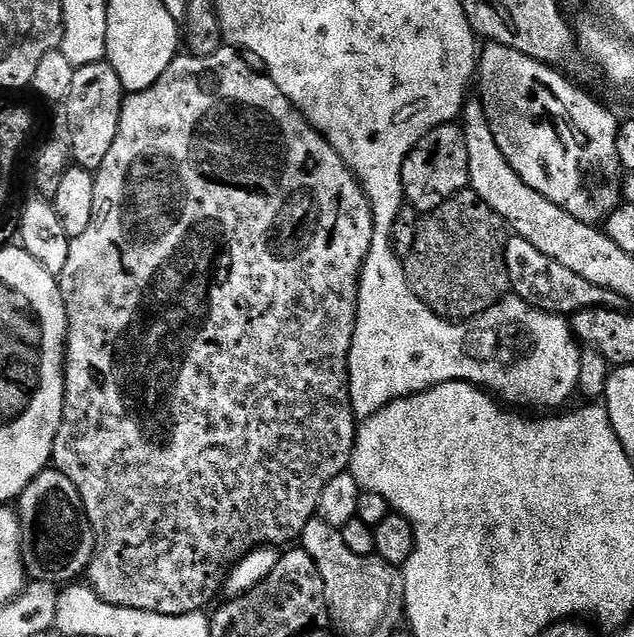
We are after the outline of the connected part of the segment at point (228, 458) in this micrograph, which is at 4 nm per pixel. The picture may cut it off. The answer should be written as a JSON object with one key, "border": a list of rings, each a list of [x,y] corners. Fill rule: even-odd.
{"border":[[[228,46],[219,48],[208,54],[178,54],[171,62],[171,66],[167,66],[167,70],[163,70],[159,82],[155,82],[147,90],[130,92],[124,97],[115,142],[111,142],[111,150],[107,150],[107,158],[103,158],[101,167],[96,169],[93,177],[95,198],[93,199],[91,226],[87,226],[87,230],[83,230],[83,234],[70,239],[67,266],[63,266],[59,277],[67,321],[65,363],[63,365],[65,399],[61,405],[61,425],[53,439],[51,464],[73,483],[73,490],[77,493],[80,511],[91,529],[93,557],[89,559],[87,569],[89,581],[87,584],[98,599],[107,604],[134,608],[135,610],[147,610],[164,616],[186,616],[192,612],[202,611],[206,607],[204,604],[216,592],[222,591],[223,581],[229,575],[233,565],[239,563],[254,548],[282,546],[281,544],[285,543],[288,545],[290,542],[296,541],[300,537],[301,531],[307,526],[307,522],[314,519],[319,494],[323,494],[323,486],[327,486],[327,482],[331,482],[331,478],[342,475],[348,469],[349,458],[353,454],[355,435],[355,417],[349,408],[347,361],[349,359],[349,342],[353,336],[353,323],[357,318],[359,273],[369,253],[371,234],[373,233],[373,212],[369,205],[369,199],[365,197],[365,191],[361,188],[361,184],[353,177],[352,172],[342,162],[337,152],[330,147],[325,137],[318,135],[305,120],[298,119],[296,121],[297,136],[292,136],[281,125],[281,120],[277,116],[294,115],[295,109],[293,103],[275,86],[275,82],[271,82],[264,71],[254,67],[238,49]]]}

